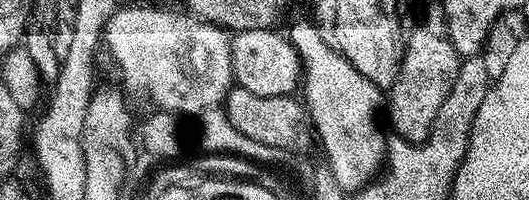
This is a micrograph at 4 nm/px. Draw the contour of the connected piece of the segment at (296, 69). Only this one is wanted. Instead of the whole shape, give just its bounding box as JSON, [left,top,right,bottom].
[231,29,303,96]

